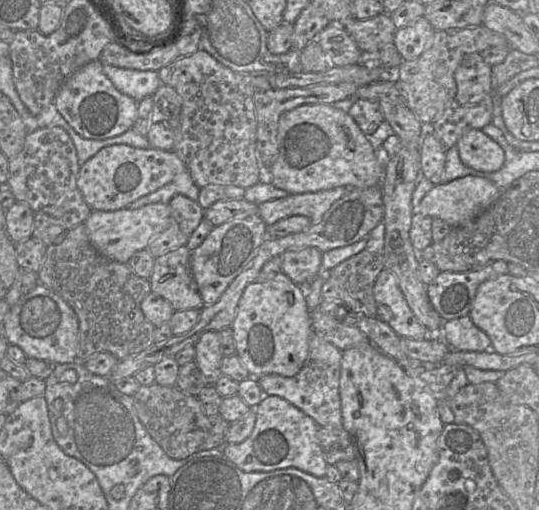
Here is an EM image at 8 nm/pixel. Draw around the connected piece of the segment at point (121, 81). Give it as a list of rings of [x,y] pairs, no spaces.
[[[103,64],[103,71],[119,92],[136,101],[152,97],[163,84],[157,71],[126,69],[109,64]]]

